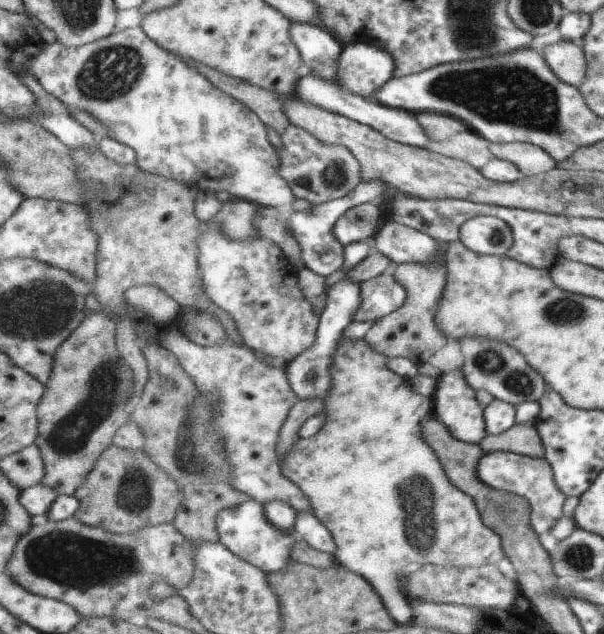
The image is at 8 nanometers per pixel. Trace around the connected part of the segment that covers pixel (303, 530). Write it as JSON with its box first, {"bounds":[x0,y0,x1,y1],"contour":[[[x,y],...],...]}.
{"bounds":[296,513,336,554],"contour":[[[297,513],[296,534],[298,539],[306,541],[318,551],[331,554],[336,551],[336,543],[331,533],[319,522],[315,513]]]}

